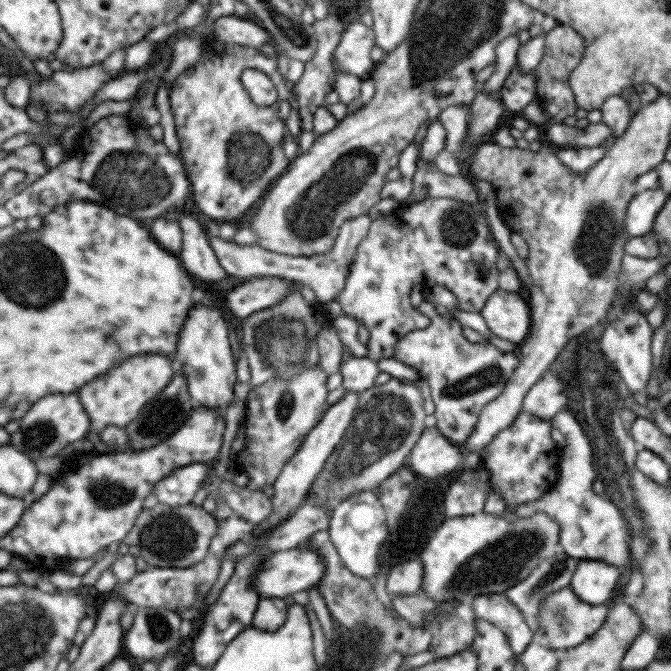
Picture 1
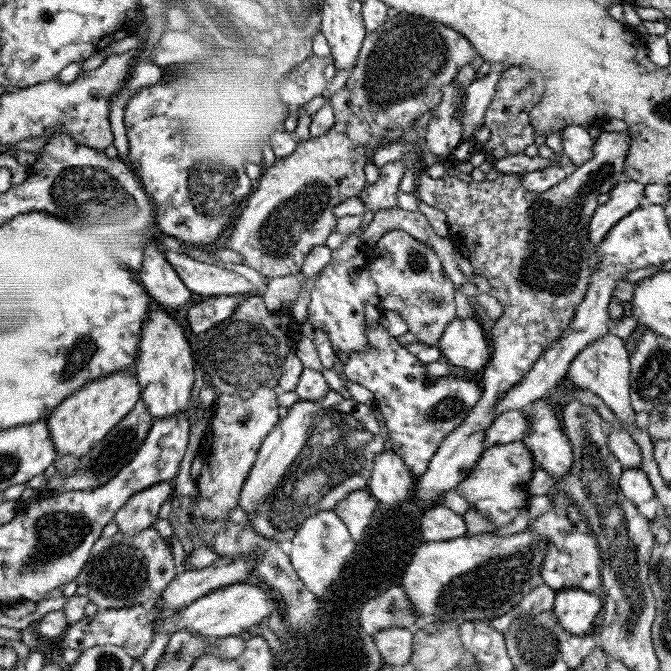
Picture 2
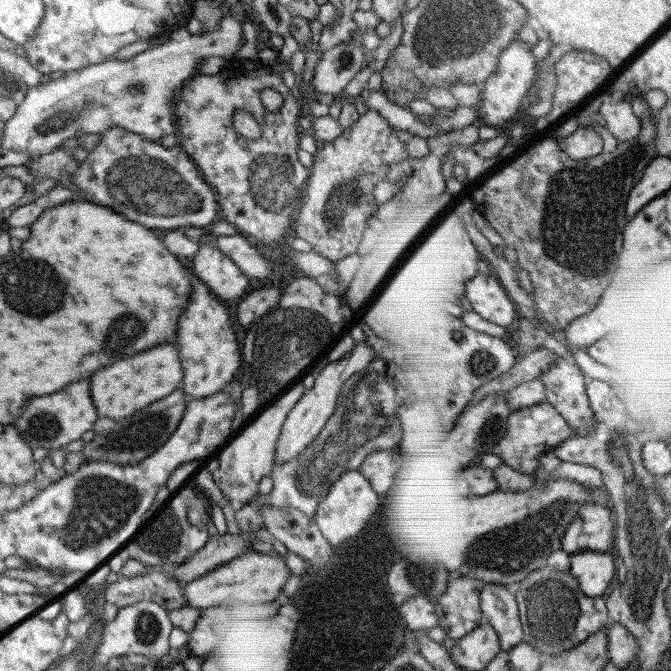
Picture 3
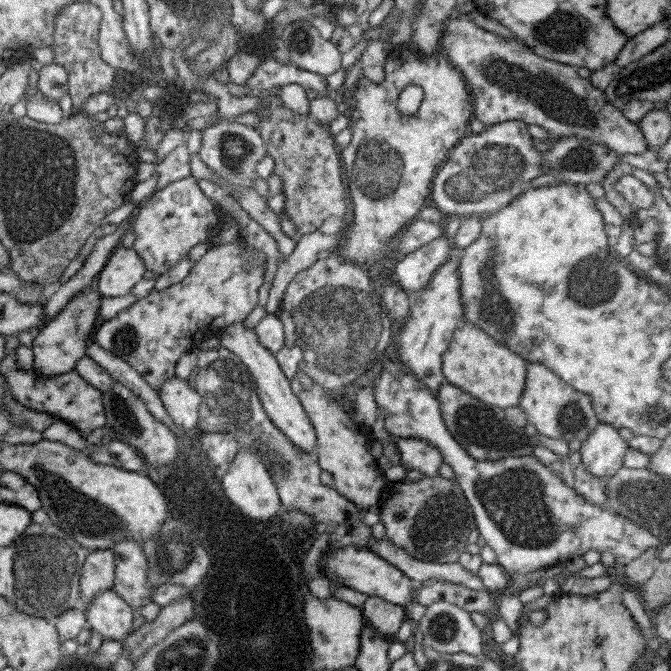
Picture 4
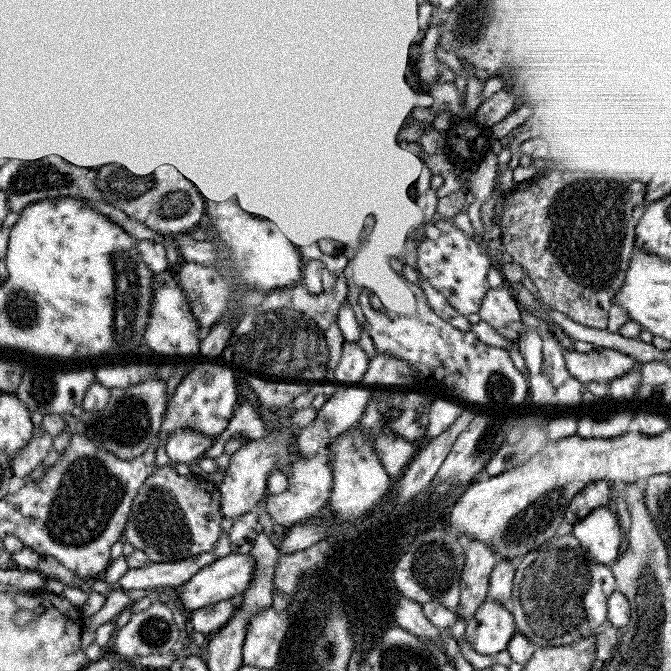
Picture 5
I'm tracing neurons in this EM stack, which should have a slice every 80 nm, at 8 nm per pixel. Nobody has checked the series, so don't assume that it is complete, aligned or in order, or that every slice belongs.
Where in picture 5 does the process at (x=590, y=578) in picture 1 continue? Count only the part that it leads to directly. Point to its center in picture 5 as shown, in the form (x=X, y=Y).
(x=601, y=533)

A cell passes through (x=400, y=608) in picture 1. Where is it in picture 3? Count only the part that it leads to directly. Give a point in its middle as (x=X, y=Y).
(x=419, y=613)

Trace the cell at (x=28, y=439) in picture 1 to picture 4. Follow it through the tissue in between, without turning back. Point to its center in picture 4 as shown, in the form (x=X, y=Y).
(x=561, y=414)

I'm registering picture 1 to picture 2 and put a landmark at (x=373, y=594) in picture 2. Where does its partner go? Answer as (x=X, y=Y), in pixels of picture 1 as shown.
(x=400, y=566)

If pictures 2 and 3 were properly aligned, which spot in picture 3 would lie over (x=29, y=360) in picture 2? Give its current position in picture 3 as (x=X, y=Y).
(x=65, y=341)

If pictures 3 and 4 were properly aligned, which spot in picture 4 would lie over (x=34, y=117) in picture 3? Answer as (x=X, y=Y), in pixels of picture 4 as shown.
(x=601, y=114)

